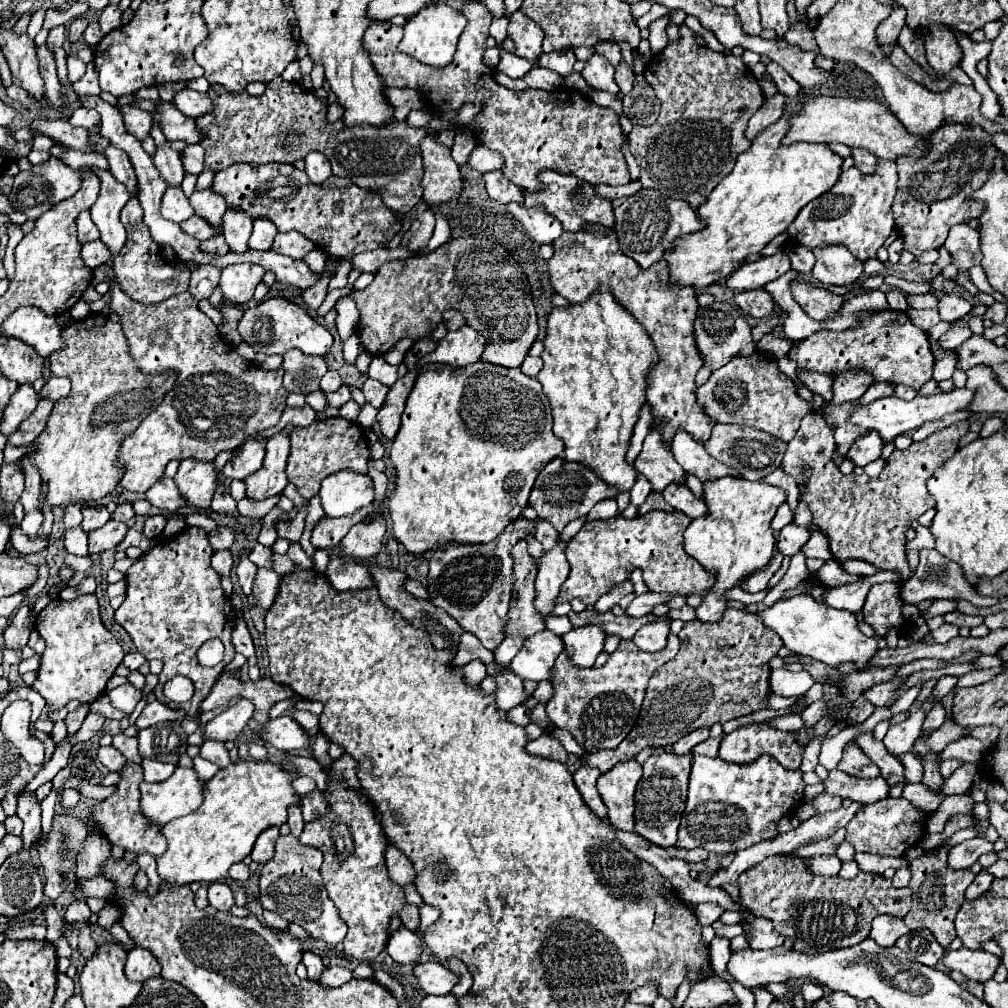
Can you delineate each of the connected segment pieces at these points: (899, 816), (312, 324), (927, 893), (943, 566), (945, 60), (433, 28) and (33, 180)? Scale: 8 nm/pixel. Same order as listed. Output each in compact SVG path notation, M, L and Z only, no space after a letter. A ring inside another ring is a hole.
M886 797L876 803L862 805L852 821L846 825L846 841L860 853L876 853L876 855L902 855L908 847L914 847L922 839L922 825L924 825L924 813L900 799Z
M274 297L274 299L266 299L264 303L246 309L242 319L238 321L238 333L242 335L242 339L254 347L254 351L258 353L266 353L266 355L284 355L290 349L300 349L306 355L324 355L328 353L328 349L332 347L332 333L322 327L320 323L316 323L302 307L298 307L296 303L290 303L282 297Z
M940 845L938 849L928 851L922 857L924 861L912 861L910 863L912 879L910 879L908 887L912 889L912 897L916 897L916 901L912 905L912 911L908 911L908 915L904 917L904 923L910 929L930 929L932 935L936 937L936 941L944 949L948 949L948 945L956 937L954 917L956 917L960 905L964 903L964 891L974 881L974 873L970 869L968 871L948 869L946 867L946 855L948 855L948 849L944 849L944 845Z
M920 549L918 555L919 564L915 574L901 585L900 596L904 602L918 605L928 599L964 599L976 607L990 607L990 603L992 605L998 603L998 599L994 599L994 597L978 595L974 591L974 587L966 581L964 571L960 571L960 565L956 565L954 561L950 561L948 557L944 557L936 549Z
M942 25L930 27L924 33L924 43L928 65L936 71L938 77L946 77L954 67L960 65L962 49L950 29L944 29Z
M432 3L424 9L420 9L416 15L412 15L406 21L404 37L398 43L398 49L426 65L444 67L452 61L452 55L456 51L456 41L458 41L460 33L464 31L464 27L466 27L466 17L460 11L452 9L446 3Z
M50 157L48 161L44 161L40 165L34 165L30 171L20 171L16 175L16 181L14 181L14 187L12 187L10 195L8 195L8 201L10 201L14 211L24 213L28 219L38 219L50 207L60 203L62 199L72 197L78 189L80 189L80 175L78 175L78 171L74 171L66 163L62 163L60 159Z

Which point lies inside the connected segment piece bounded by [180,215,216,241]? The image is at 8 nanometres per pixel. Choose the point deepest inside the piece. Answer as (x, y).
(194, 226)

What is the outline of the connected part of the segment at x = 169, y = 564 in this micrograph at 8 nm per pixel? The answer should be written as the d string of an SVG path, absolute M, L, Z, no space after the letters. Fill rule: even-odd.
M186 527L184 531L180 531L178 535L174 537L166 537L166 539L160 539L150 551L146 551L128 571L126 571L126 579L128 579L128 591L126 591L126 601L116 609L114 613L114 619L116 623L120 623L126 633L132 637L138 653L142 653L146 659L160 659L164 663L164 671L158 675L160 681L154 689L156 693L156 699L160 703L164 703L166 707L170 709L182 709L186 713L184 719L194 719L200 723L200 703L208 697L208 693L212 691L212 687L216 685L222 669L232 661L234 657L234 647L232 647L232 629L236 625L236 615L234 615L234 609L232 609L232 603L230 599L222 593L222 587L220 587L220 575L212 569L210 565L210 559L212 559L212 553L214 549L210 547L210 541L208 541L208 533L200 527ZM210 637L220 637L226 651L224 651L224 659L214 665L214 667L202 667L196 659L196 651L200 649L200 645L204 641L208 641ZM174 675L186 675L192 679L194 683L194 697L186 703L172 703L168 699L164 699L164 693L162 693L162 687L168 679L172 679Z

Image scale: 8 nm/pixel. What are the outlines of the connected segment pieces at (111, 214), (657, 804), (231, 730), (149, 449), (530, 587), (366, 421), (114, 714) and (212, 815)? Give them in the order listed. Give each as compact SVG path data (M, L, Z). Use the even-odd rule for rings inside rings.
M90 167L90 169L96 171L102 181L100 197L90 207L90 213L92 213L94 225L98 227L98 231L102 235L100 241L104 241L106 247L110 249L110 259L106 261L106 265L110 265L126 241L126 231L124 231L124 225L120 223L120 211L130 197L128 197L128 191L124 189L124 185L120 185L112 177L112 173L102 171L98 167Z
M662 753L650 757L644 765L644 775L638 781L636 789L636 827L634 831L642 835L644 839L652 841L654 845L668 847L676 843L680 817L684 811L684 797L688 791L688 773L690 773L690 755L688 757L676 757L672 753Z
M240 699L238 703L234 703L232 707L228 707L224 713L220 713L218 717L214 717L206 727L204 727L204 741L214 739L214 741L234 741L242 727L248 723L248 719L252 717L254 705L248 699Z
M106 277L106 283L110 285L110 309L120 317L136 367L142 373L174 371L178 377L156 411L120 445L116 463L124 467L120 479L124 489L144 493L162 477L168 461L192 457L208 463L218 453L236 449L248 435L278 425L288 397L282 387L282 367L264 371L240 357L232 345L222 341L218 327L198 309L188 291L156 305L142 305L120 289L116 277Z
M518 541L510 557L514 559L514 583L512 583L512 599L508 609L508 621L504 627L504 637L522 635L530 637L544 629L542 615L536 611L536 561L526 549L526 541Z
M366 403L366 405L362 407L360 415L358 415L358 423L360 423L362 427L366 427L366 431L370 431L372 425L374 425L374 421L376 421L376 413L378 413L378 409L374 409L370 403Z
M102 695L102 697L96 699L94 703L90 703L90 705L88 705L88 711L90 711L90 713L100 713L100 715L104 715L104 717L108 717L108 719L122 719L122 717L126 717L124 713L120 713L118 709L114 709L114 707L110 705L110 701L108 701L106 695Z
M238 761L218 771L204 783L202 805L160 829L168 841L164 855L156 859L158 873L172 887L190 885L192 881L216 883L228 877L234 863L250 855L256 837L270 825L286 821L286 809L300 805L300 797L292 789L292 775L270 761Z

